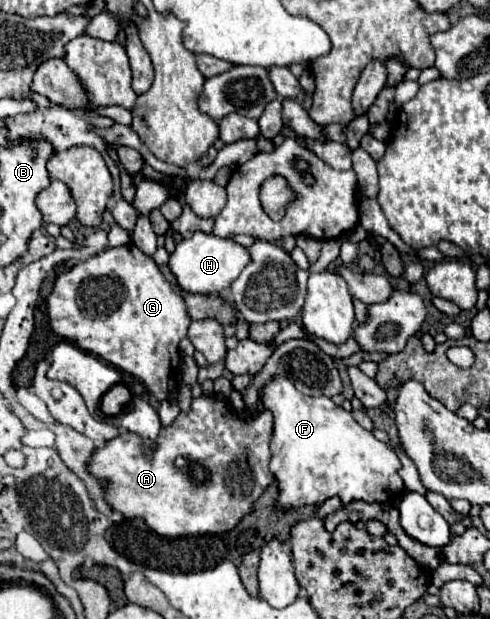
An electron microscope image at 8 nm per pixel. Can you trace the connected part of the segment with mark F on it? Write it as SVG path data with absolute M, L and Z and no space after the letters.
M274 378L270 384L266 384L260 390L260 398L264 402L264 408L268 408L274 414L274 434L270 442L272 460L270 470L278 478L280 494L278 494L278 506L280 508L298 508L306 504L322 504L326 498L340 496L344 504L352 500L364 500L364 502L386 502L388 498L402 494L406 490L398 470L402 468L402 462L396 454L396 450L388 442L380 442L372 430L362 428L348 410L342 406L336 406L328 396L306 396L300 390L294 388L294 384L286 378Z

